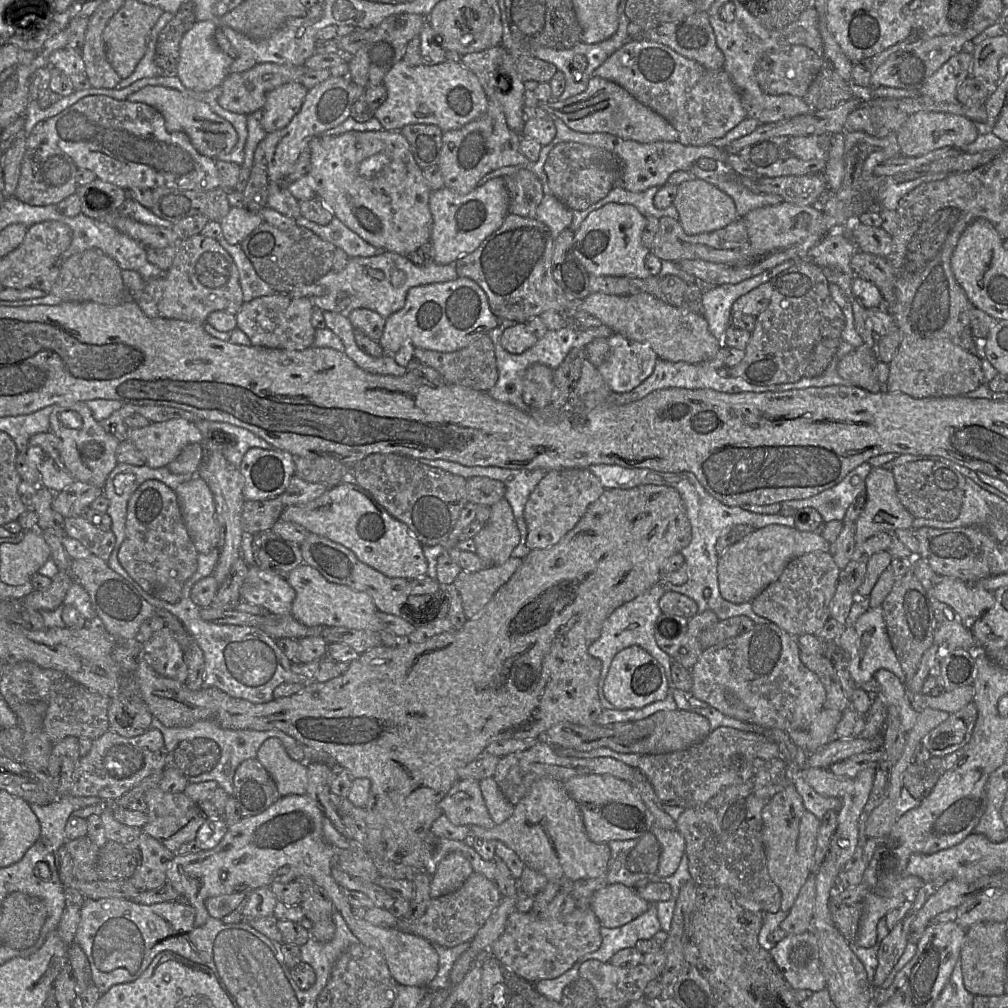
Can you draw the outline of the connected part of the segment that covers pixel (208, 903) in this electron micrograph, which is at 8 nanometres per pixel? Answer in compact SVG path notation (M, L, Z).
M240 891L210 897L205 900L205 907L212 918L225 924L234 924L243 921L242 911L252 891Z

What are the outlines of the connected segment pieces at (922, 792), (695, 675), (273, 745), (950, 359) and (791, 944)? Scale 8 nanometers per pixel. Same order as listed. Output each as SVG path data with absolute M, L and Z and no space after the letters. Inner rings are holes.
M931 756L924 763L910 764L902 775L902 785L916 800L923 800L945 772L942 757Z
M774 623L755 624L750 631L726 639L701 653L691 669L690 695L707 703L725 716L767 729L785 732L808 730L812 721L823 709L825 689L817 675L800 660L796 638Z
M279 739L265 740L257 752L256 759L274 780L281 797L306 794L307 764L292 760Z
M904 334L895 356L889 363L888 392L901 392L913 398L953 397L977 389L983 383L981 360L948 339L925 339Z
M813 931L789 934L769 952L794 990L817 992L826 988L820 965L818 939Z

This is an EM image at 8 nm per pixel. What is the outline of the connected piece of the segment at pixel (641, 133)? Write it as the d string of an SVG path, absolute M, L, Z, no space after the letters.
M596 76L591 77L584 92L565 101L538 101L537 107L581 133L607 133L639 143L679 140L677 130L664 117L640 103L618 84Z

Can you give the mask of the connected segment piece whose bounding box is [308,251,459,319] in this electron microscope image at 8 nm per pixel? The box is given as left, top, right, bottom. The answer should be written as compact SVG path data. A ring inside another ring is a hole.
M386 251L376 256L349 257L343 270L330 270L316 281L325 288L326 294L308 299L312 303L312 310L313 307L318 307L322 311L349 316L355 309L366 308L377 312L386 319L404 307L408 291L411 288L432 283L449 282L456 280L458 277L455 263L439 265L435 262L427 262L418 266L412 263L407 256ZM340 294L345 294L345 298L350 298L350 304L343 310L340 309L339 305Z

